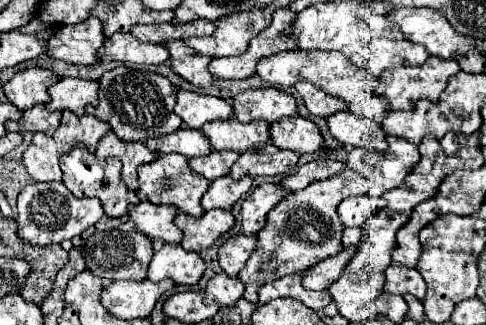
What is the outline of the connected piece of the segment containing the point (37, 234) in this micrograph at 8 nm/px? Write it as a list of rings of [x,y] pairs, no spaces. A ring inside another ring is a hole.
[[[32,183],[30,187],[24,187],[18,195],[16,211],[18,237],[32,245],[62,243],[64,239],[80,235],[84,229],[88,229],[104,217],[102,203],[98,203],[98,199],[78,199],[62,183]]]

